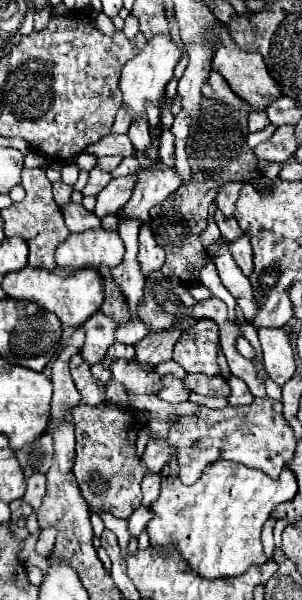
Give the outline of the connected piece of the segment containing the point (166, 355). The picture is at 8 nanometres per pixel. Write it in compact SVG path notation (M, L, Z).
M175 328L175 332L155 332L155 336L147 334L141 342L135 344L137 360L143 364L161 364L171 360L171 352L179 336L181 328Z

